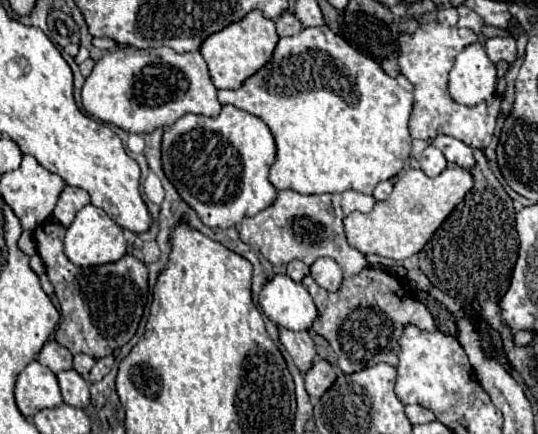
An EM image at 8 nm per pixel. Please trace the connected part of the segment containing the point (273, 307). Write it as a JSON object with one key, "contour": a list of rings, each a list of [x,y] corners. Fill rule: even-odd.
{"contour":[[[274,274],[260,292],[264,314],[288,330],[310,330],[316,318],[316,306],[308,290],[286,274]]]}

